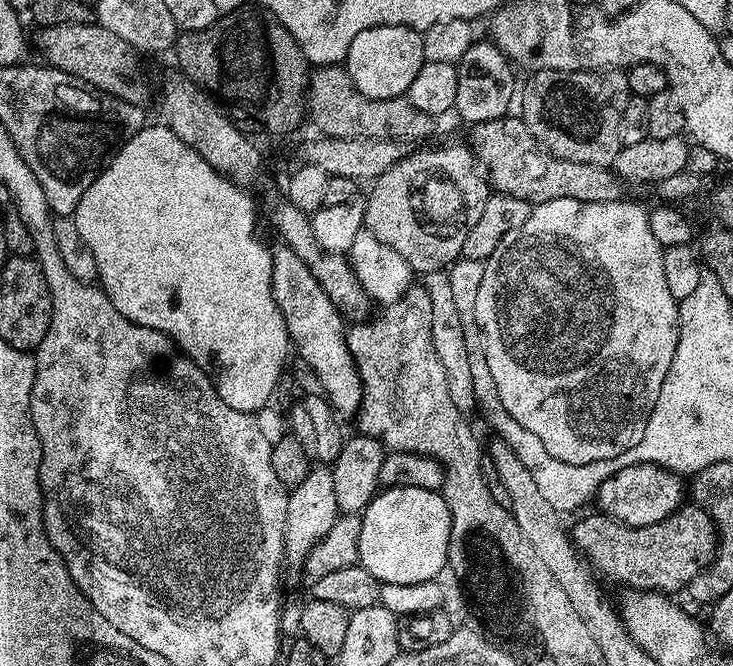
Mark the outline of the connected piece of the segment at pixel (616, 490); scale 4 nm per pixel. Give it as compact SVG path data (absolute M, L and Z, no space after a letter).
M642 464L626 466L619 470L597 490L594 504L603 515L609 516L619 524L626 526L650 526L670 518L686 500L686 484L679 475L669 472L667 468L659 468L656 464Z

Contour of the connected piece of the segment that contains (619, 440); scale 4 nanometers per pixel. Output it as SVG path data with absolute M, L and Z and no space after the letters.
M554 198L554 202L542 202L533 207L525 224L518 226L518 230L510 230L510 234L498 242L498 250L483 261L476 321L480 337L484 339L486 366L490 366L490 378L496 383L496 393L518 426L526 426L530 434L538 434L538 438L542 438L542 446L546 446L548 453L558 458L558 462L574 466L612 460L630 450L630 446L645 443L650 432L648 419L654 410L654 402L658 402L658 394L662 394L662 382L666 382L666 370L670 370L670 362L674 362L674 350L680 337L680 305L666 286L666 274L662 271L664 249L650 230L649 209L628 199L578 202L574 198Z

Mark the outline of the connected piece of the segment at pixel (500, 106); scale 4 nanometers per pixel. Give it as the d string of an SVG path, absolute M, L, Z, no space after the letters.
M477 42L462 54L458 70L458 98L454 109L455 115L460 115L468 126L481 124L497 120L503 116L509 115L511 106L514 104L514 97L518 92L518 80L516 84L517 73L514 71L514 65L504 51L497 44L491 42Z

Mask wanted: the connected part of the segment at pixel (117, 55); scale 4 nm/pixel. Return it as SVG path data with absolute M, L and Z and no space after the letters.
M98 23L67 24L66 26L50 26L40 28L40 37L34 44L40 47L47 63L53 68L67 72L77 81L83 82L87 87L117 96L123 100L139 101L139 96L148 92L148 84L144 81L144 72L140 69L141 57L136 49L130 47L118 34L106 30Z

